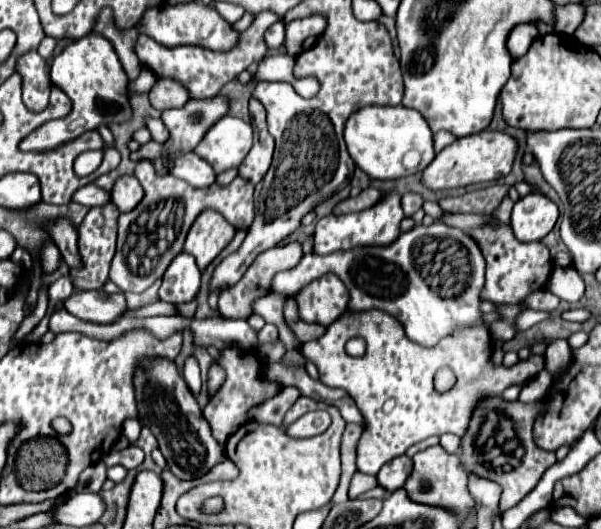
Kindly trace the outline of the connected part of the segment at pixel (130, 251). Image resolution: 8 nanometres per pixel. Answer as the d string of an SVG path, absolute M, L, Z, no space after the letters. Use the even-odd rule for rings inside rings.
M138 161L134 169L136 179L144 187L144 199L134 207L134 211L120 213L118 217L118 247L116 255L112 259L110 269L110 281L114 281L122 291L134 291L142 293L148 289L156 279L164 275L172 259L182 251L184 239L188 235L190 225L204 209L214 209L222 213L230 223L240 227L250 227L254 219L254 185L242 177L236 177L230 185L220 187L218 183L212 183L204 189L194 189L186 181L174 177L174 175L158 175L152 161ZM172 203L180 203L182 217L172 219ZM172 223L174 223L174 235L172 235Z

